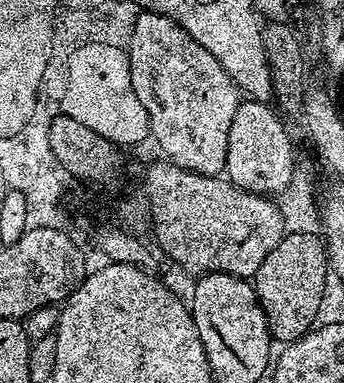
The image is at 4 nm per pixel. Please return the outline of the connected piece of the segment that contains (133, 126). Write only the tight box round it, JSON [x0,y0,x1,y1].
[61,45,150,148]

